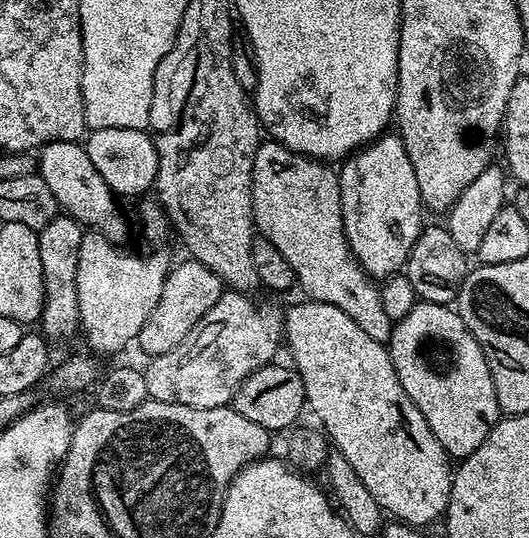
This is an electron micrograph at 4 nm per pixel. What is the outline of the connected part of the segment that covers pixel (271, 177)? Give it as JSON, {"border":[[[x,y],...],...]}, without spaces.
{"border":[[[260,143],[253,158],[251,205],[258,235],[264,236],[293,266],[303,296],[337,306],[377,342],[387,344],[393,322],[381,310],[376,281],[364,272],[345,238],[338,171],[330,163],[303,156],[283,144]]]}

